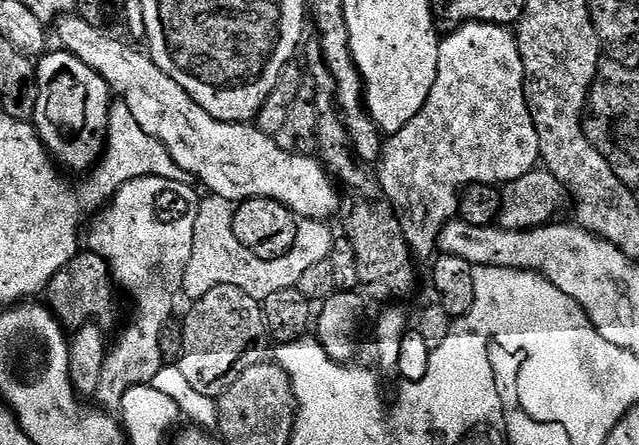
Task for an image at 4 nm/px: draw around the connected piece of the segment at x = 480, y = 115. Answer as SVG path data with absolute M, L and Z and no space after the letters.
M461 24L442 37L439 41L439 61L437 62L437 82L433 82L433 90L429 90L429 98L425 106L400 132L388 135L381 149L381 155L377 161L377 184L384 192L386 203L390 204L395 215L399 219L399 225L403 228L403 234L407 239L407 247L416 257L427 256L436 251L441 230L459 214L459 194L470 184L493 184L502 186L510 180L521 178L525 174L536 171L540 163L539 143L537 142L537 126L533 126L533 118L529 114L529 106L525 98L525 66L519 53L519 42L516 33L510 27L501 24Z

